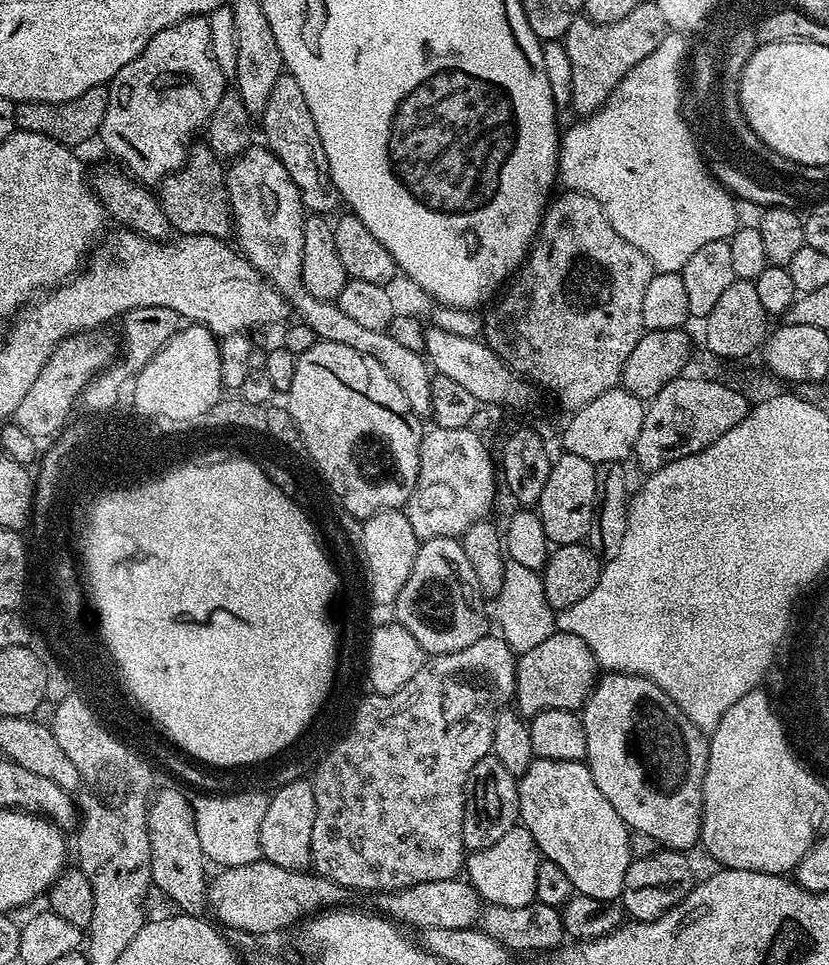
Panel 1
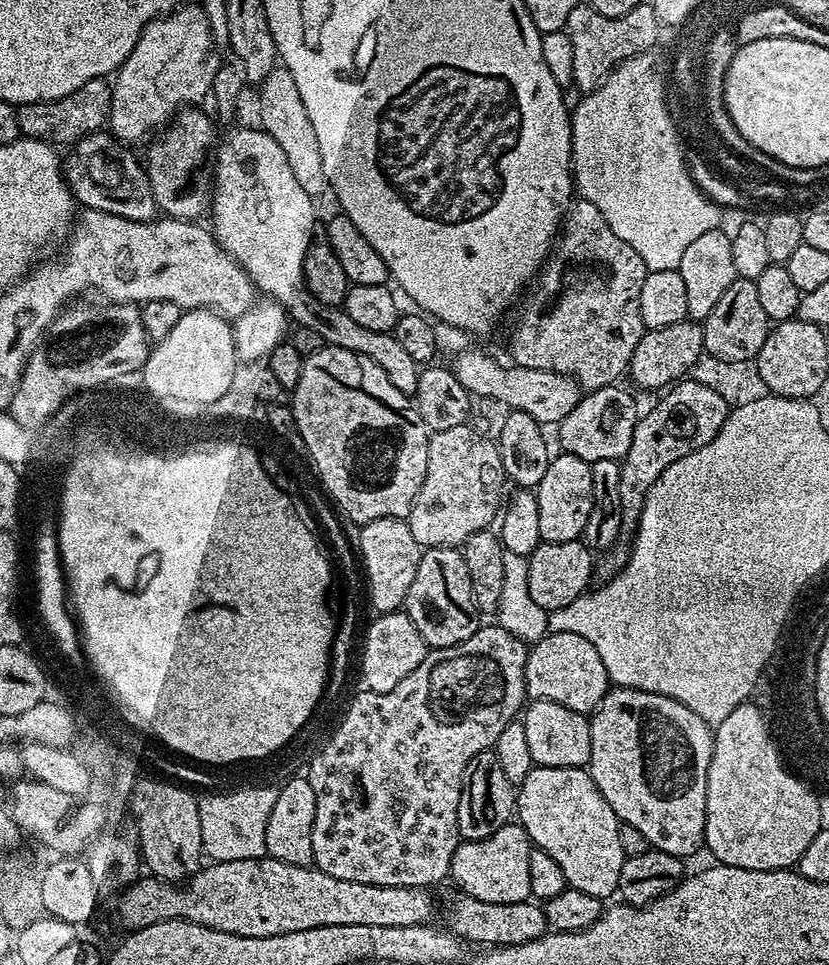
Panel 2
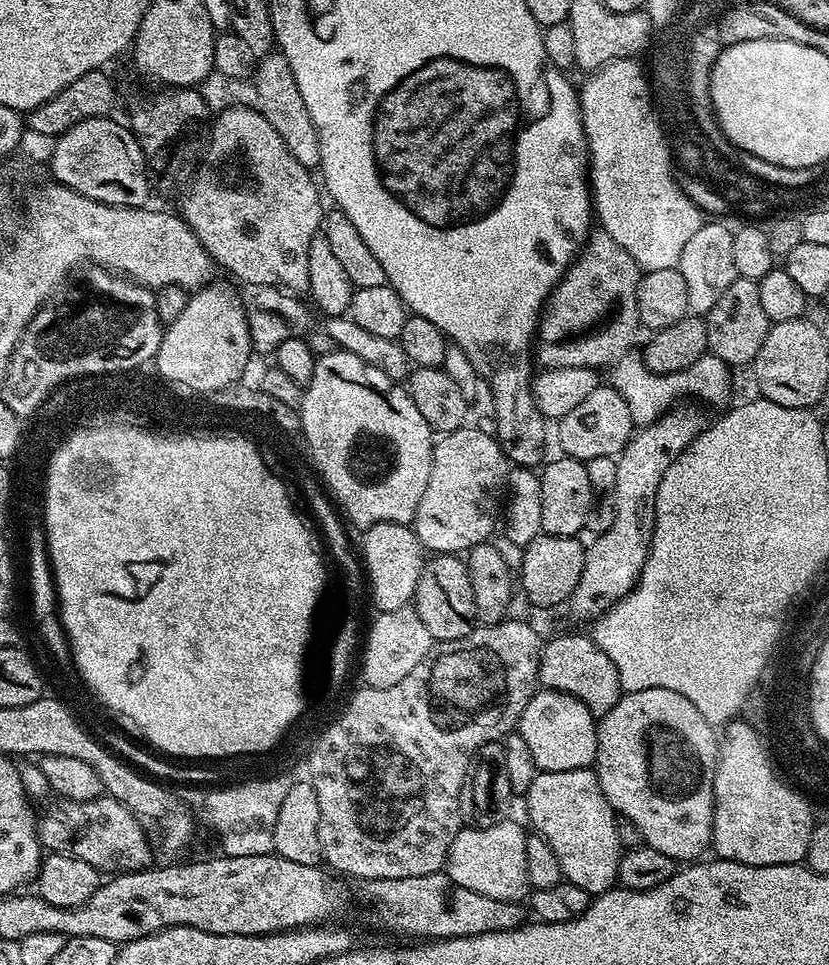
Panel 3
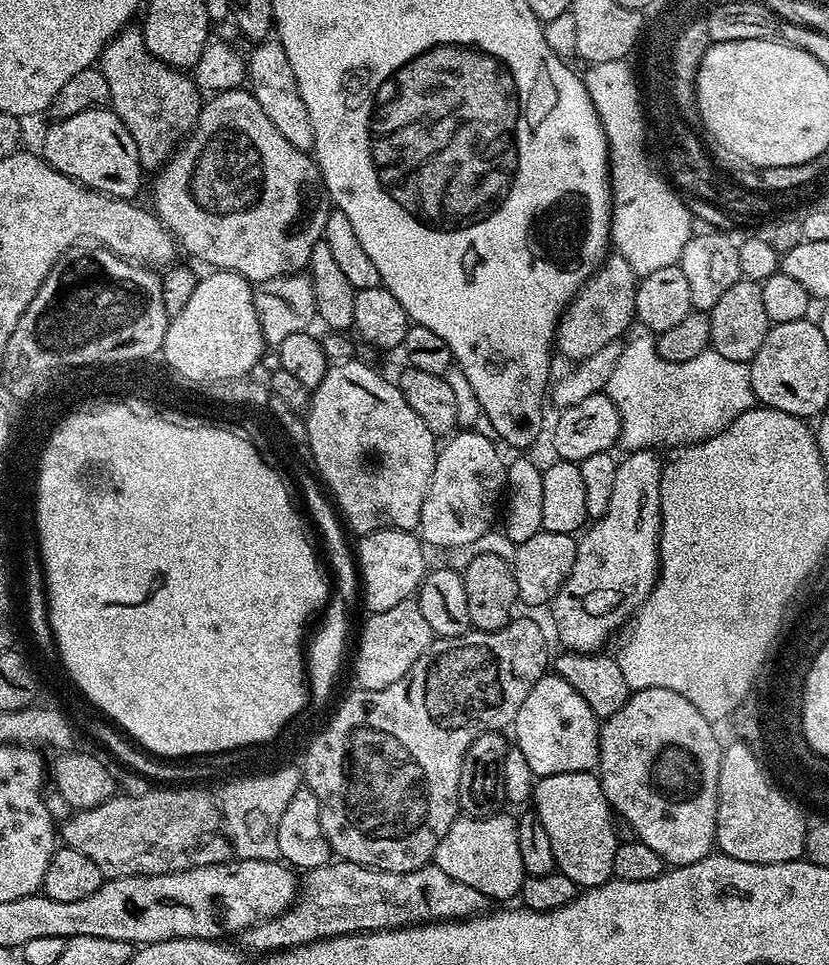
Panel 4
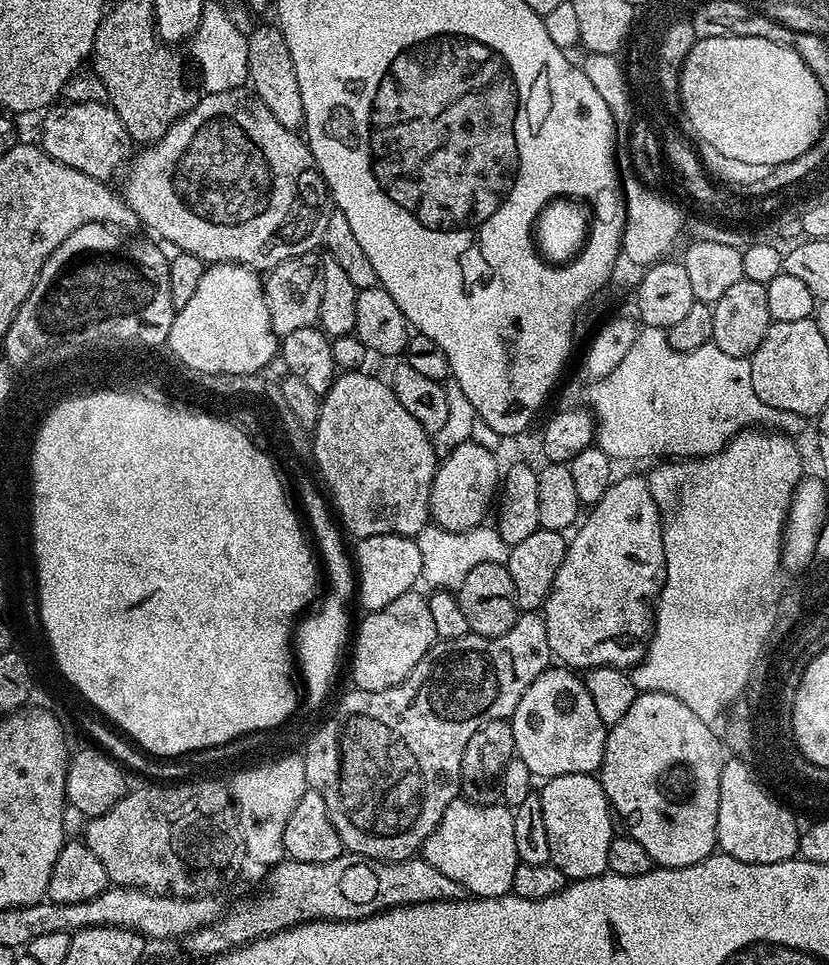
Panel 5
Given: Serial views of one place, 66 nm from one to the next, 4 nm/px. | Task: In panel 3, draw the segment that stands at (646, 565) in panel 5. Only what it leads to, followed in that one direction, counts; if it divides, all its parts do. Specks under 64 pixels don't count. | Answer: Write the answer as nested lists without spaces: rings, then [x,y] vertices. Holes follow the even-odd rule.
[[[677,402],[657,418],[653,424],[645,424],[633,435],[620,455],[615,457],[618,478],[614,482],[614,522],[610,530],[599,533],[591,545],[587,545],[582,566],[582,578],[574,586],[570,601],[572,612],[591,621],[618,603],[640,579],[640,572],[648,557],[648,542],[656,517],[656,495],[662,474],[670,462],[706,427],[705,409],[696,402]]]

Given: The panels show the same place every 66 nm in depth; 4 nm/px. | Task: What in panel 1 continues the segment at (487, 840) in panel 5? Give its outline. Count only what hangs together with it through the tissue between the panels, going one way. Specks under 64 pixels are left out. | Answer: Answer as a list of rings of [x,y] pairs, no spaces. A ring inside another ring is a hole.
[[[517,826],[502,834],[494,846],[477,848],[467,857],[466,879],[481,901],[498,906],[526,906],[536,899],[534,878],[538,875],[541,859],[530,830]]]

